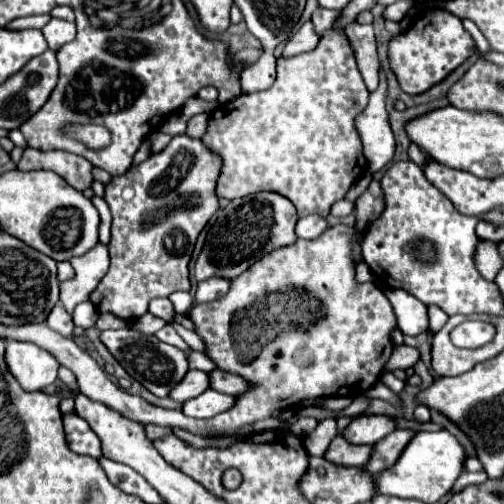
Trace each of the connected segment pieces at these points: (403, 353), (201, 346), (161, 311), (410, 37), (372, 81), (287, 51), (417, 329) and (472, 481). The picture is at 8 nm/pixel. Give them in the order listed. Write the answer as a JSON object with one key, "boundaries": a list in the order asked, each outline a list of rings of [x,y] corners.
{"boundaries":[[[[395,345],[389,361],[383,367],[383,373],[389,373],[393,369],[407,369],[413,367],[419,361],[419,349],[409,345]]],[[[173,321],[171,325],[175,328],[182,339],[189,345],[191,350],[205,352],[206,347],[204,341],[193,331],[186,329],[181,324]]],[[[153,299],[149,303],[149,313],[153,313],[155,317],[161,317],[165,321],[173,319],[173,305],[169,299]]],[[[435,7],[435,9],[425,9],[417,13],[413,25],[407,31],[391,37],[389,67],[395,73],[399,87],[409,95],[417,95],[417,93],[427,91],[435,83],[443,81],[473,51],[475,51],[475,43],[471,35],[463,29],[461,19],[449,11]]],[[[353,23],[353,27],[345,29],[345,35],[353,47],[359,71],[369,91],[375,91],[379,85],[379,61],[375,51],[375,35],[371,25]]],[[[307,21],[307,23],[301,27],[301,31],[297,31],[297,33],[289,39],[289,43],[283,47],[281,57],[295,57],[295,55],[299,55],[299,53],[313,51],[313,49],[317,47],[317,43],[319,43],[319,37],[315,35],[311,21]]],[[[385,289],[387,299],[393,305],[395,317],[397,317],[397,327],[405,335],[421,335],[429,331],[429,315],[427,315],[427,305],[421,303],[417,297],[405,293],[403,289]]],[[[479,471],[479,473],[461,473],[459,475],[459,479],[457,479],[457,483],[453,485],[453,491],[461,491],[463,487],[467,487],[467,485],[477,485],[477,483],[483,483],[487,479],[487,475],[483,473],[483,471]]]]}

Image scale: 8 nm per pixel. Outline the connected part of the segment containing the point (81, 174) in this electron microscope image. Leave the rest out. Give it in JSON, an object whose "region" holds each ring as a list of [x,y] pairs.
{"region":[[[27,147],[23,151],[21,161],[17,163],[17,169],[19,171],[31,171],[31,169],[53,171],[61,175],[61,179],[65,179],[77,191],[89,189],[93,181],[91,165],[87,163],[87,159],[67,151],[37,151]]]}

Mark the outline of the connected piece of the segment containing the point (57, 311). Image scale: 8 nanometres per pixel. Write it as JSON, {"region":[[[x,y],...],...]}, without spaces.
{"region":[[[57,303],[57,305],[53,307],[53,311],[51,311],[49,317],[45,319],[45,323],[47,323],[49,329],[61,333],[63,337],[73,337],[73,329],[75,329],[73,319],[71,319],[71,315],[61,307],[61,303]]]}

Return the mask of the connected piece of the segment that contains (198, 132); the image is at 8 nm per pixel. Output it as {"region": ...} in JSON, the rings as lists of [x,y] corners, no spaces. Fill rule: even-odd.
{"region":[[[195,115],[195,117],[191,117],[189,121],[187,121],[187,135],[189,137],[201,137],[203,133],[205,133],[205,125],[207,125],[207,119],[209,119],[209,115]]]}

